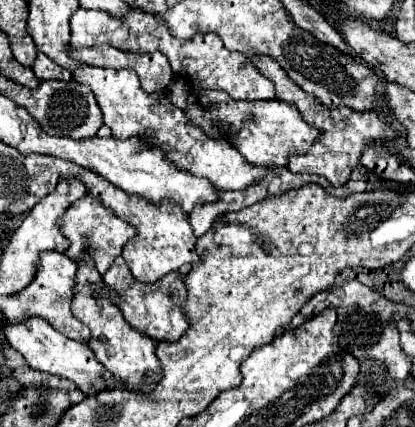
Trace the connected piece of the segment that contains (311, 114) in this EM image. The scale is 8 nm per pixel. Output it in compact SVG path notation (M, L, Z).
M252 51L244 53L244 55L256 65L256 69L260 69L260 73L264 77L268 77L276 85L276 99L288 101L288 103L296 103L302 119L308 125L312 125L312 127L322 131L322 135L316 139L316 143L312 145L312 149L306 155L292 157L292 161L288 163L288 169L294 169L294 173L316 173L316 175L326 177L332 185L340 187L340 185L344 185L348 181L352 169L360 161L364 145L368 145L368 143L392 145L392 141L396 139L396 131L392 131L386 123L382 123L374 111L358 113L354 109L346 109L346 107L330 109L318 97L302 91L290 77L286 77L286 71L278 65L276 59L268 57L268 55L252 53Z

